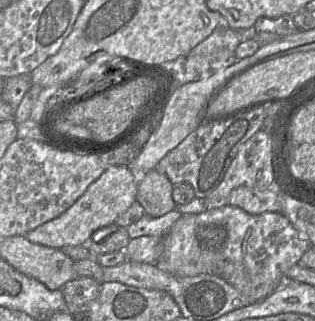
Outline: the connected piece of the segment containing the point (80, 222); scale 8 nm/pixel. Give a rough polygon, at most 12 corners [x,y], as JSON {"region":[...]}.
{"region":[[108,166],[58,217],[35,244],[86,245],[135,201],[138,177]]}

